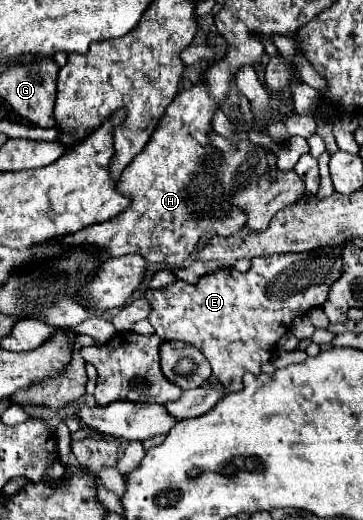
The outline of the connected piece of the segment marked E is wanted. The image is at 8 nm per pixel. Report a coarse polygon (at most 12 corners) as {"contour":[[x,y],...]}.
{"contour":[[343,246],[147,290],[151,326],[227,392],[323,306]]}

